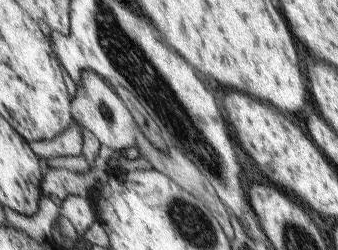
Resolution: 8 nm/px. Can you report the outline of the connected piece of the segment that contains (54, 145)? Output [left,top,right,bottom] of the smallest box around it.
[31,122,81,160]

